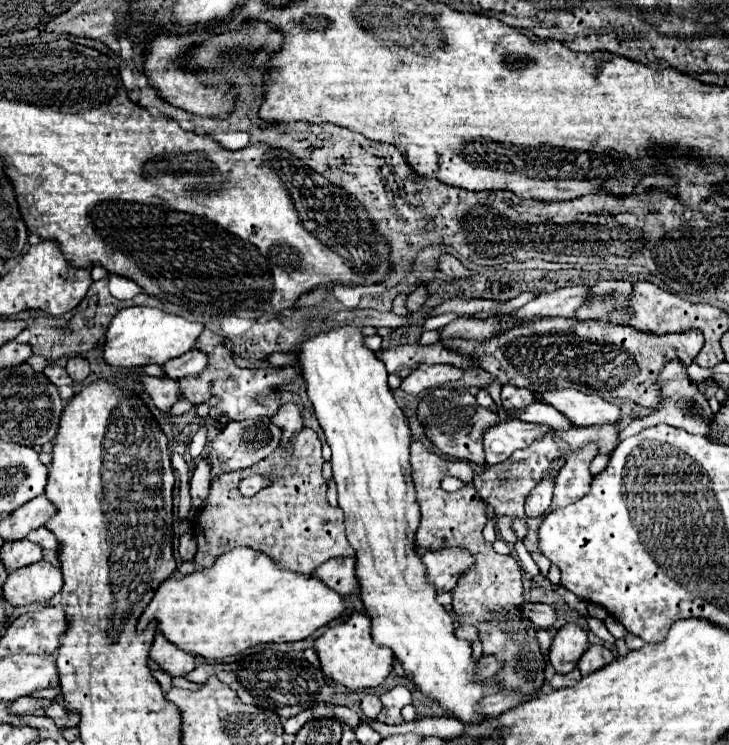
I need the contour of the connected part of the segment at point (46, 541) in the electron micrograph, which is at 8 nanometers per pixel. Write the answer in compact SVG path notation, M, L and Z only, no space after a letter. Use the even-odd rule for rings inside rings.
M38 527L38 529L34 529L32 533L28 533L28 539L34 541L34 543L38 543L42 549L54 549L54 551L58 549L58 541L56 541L54 533L48 531L46 527Z

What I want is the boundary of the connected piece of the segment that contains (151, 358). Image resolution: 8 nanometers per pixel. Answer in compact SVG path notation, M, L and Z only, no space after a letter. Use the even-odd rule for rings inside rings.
M126 307L112 319L108 327L104 359L116 367L144 367L148 363L164 365L166 361L194 349L202 329L202 323L186 321L182 315L170 315L154 307Z

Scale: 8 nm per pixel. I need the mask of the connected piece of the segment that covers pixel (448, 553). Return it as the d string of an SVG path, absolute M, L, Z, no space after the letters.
M442 549L442 551L426 551L422 555L422 563L426 567L426 579L434 585L436 593L450 591L460 573L464 573L472 565L472 555L466 549Z

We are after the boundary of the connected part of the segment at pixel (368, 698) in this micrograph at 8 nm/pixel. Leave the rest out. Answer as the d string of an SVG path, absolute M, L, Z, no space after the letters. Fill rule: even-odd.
M364 695L364 699L360 701L360 709L362 709L362 713L364 713L364 717L368 717L368 719L376 719L376 715L380 713L380 709L382 709L382 703L380 703L380 699L376 697L376 695Z

